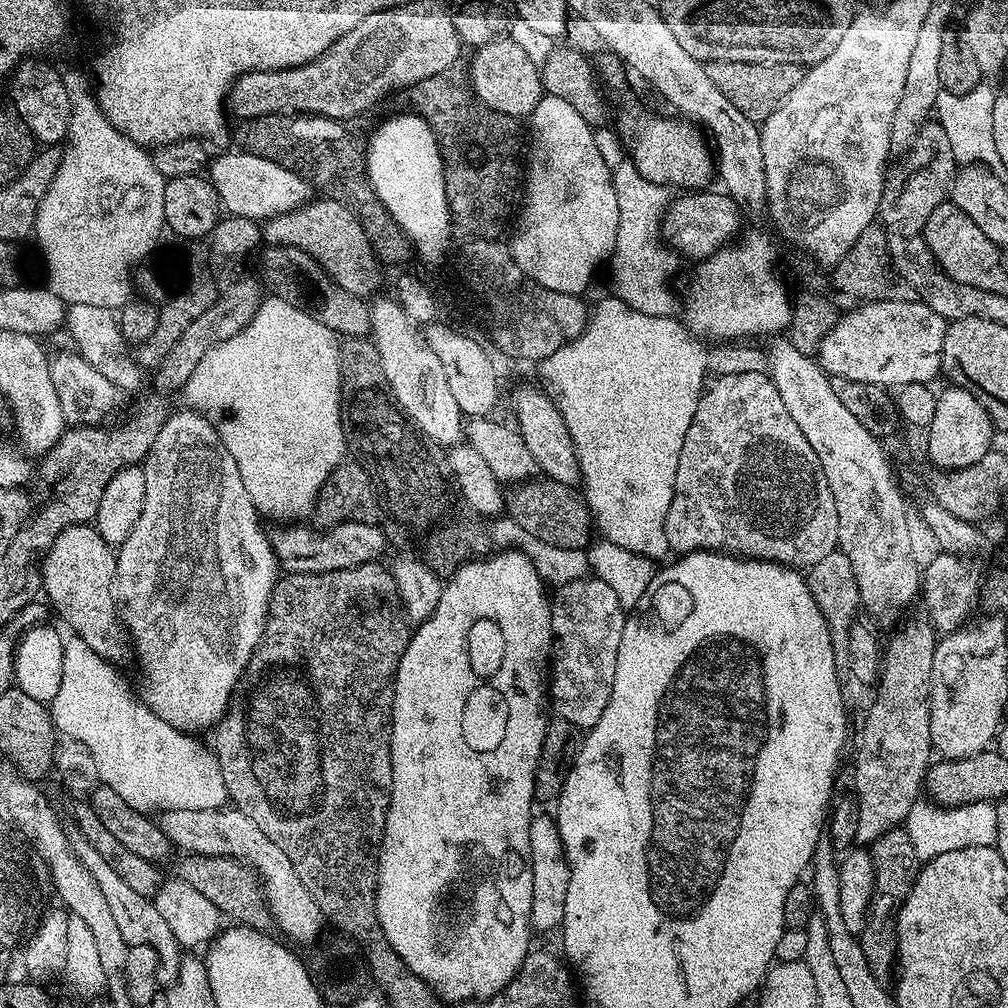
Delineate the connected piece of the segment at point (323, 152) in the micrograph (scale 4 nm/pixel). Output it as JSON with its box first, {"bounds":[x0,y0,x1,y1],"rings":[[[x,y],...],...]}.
{"bounds":[234,114,414,266],"rings":[[[302,114],[293,118],[265,116],[262,119],[247,120],[237,125],[238,130],[234,132],[234,140],[238,142],[237,147],[262,158],[276,162],[280,166],[307,180],[325,199],[338,201],[346,205],[362,222],[366,230],[368,241],[375,251],[376,259],[381,265],[402,266],[414,258],[414,250],[411,241],[403,231],[393,222],[391,216],[382,206],[381,202],[373,193],[372,186],[365,178],[366,174],[366,144],[363,139],[359,140],[354,133],[348,129],[347,121],[328,119],[325,116],[310,116]]]}

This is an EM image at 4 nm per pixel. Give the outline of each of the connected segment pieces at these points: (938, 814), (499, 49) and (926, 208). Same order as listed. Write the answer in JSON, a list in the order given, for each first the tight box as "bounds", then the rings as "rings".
[{"bounds":[904,798,997,862],"rings":[[[922,798],[911,807],[904,829],[910,834],[910,842],[920,860],[927,862],[947,851],[968,849],[970,846],[993,847],[997,838],[997,810],[991,801],[945,808]]]},{"bounds":[466,35,546,117],"rings":[[[511,35],[499,36],[494,42],[479,45],[473,52],[476,53],[472,56],[472,69],[467,69],[466,75],[481,105],[501,112],[503,116],[531,117],[534,106],[538,106],[546,94],[544,83],[540,80],[541,69],[532,53],[522,50],[522,46],[518,46]]]},{"bounds":[878,122,958,234],"rings":[[[939,122],[923,124],[916,143],[903,153],[901,160],[904,161],[887,173],[878,220],[885,229],[900,234],[920,234],[930,214],[949,199],[958,171],[954,150],[950,150],[950,138],[946,138],[944,127]]]}]

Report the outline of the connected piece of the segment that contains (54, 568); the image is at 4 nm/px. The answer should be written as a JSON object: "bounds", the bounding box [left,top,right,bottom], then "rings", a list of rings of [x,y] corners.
{"bounds":[42,523,133,666],"rings":[[[91,523],[75,524],[50,546],[42,561],[42,592],[56,612],[72,627],[71,631],[94,654],[113,666],[121,666],[133,659],[128,629],[120,618],[116,597],[116,552],[100,537]]]}

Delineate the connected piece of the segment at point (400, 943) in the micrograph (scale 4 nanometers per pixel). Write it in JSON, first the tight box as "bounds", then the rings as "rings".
{"bounds":[376,550,552,1005],"rings":[[[500,550],[487,558],[471,560],[469,564],[463,564],[457,568],[451,576],[447,577],[444,584],[444,593],[430,618],[425,620],[413,631],[408,639],[406,650],[398,662],[396,671],[396,688],[394,689],[394,702],[392,703],[392,797],[388,803],[388,813],[384,823],[384,833],[380,839],[378,855],[376,857],[376,909],[378,910],[378,922],[382,926],[382,934],[386,934],[386,942],[398,950],[398,958],[422,978],[422,982],[429,984],[437,996],[449,1005],[460,1004],[470,1000],[489,1000],[491,996],[498,996],[504,992],[508,983],[518,974],[519,968],[523,964],[528,952],[533,947],[532,936],[534,929],[530,922],[530,898],[534,898],[534,870],[532,869],[532,859],[530,858],[530,822],[534,815],[532,804],[536,800],[534,794],[534,774],[538,770],[538,758],[542,754],[542,742],[546,738],[546,730],[550,719],[550,657],[552,654],[552,605],[546,585],[538,570],[531,564],[530,558],[522,551]]]}

